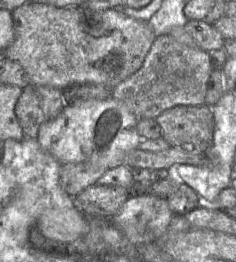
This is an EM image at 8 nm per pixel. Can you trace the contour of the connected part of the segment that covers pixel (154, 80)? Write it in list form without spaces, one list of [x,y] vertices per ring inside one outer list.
[[[162,35],[154,42],[140,69],[111,89],[113,98],[128,106],[137,119],[154,119],[175,106],[203,106],[213,68],[207,51]]]

